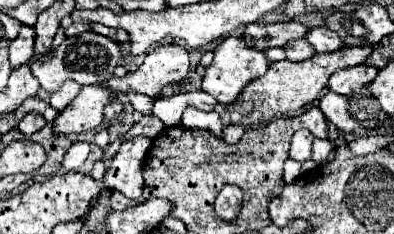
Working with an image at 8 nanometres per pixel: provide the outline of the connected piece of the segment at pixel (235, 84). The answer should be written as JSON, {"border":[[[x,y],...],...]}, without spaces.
{"border":[[[225,38],[215,48],[215,58],[213,58],[211,66],[205,70],[203,90],[209,92],[211,96],[215,96],[219,102],[231,104],[231,102],[235,102],[239,98],[239,94],[243,92],[243,88],[251,80],[257,80],[259,76],[263,76],[269,66],[271,66],[271,60],[265,56],[265,52],[255,50],[255,48],[247,46],[247,44],[243,44],[241,38]]]}

